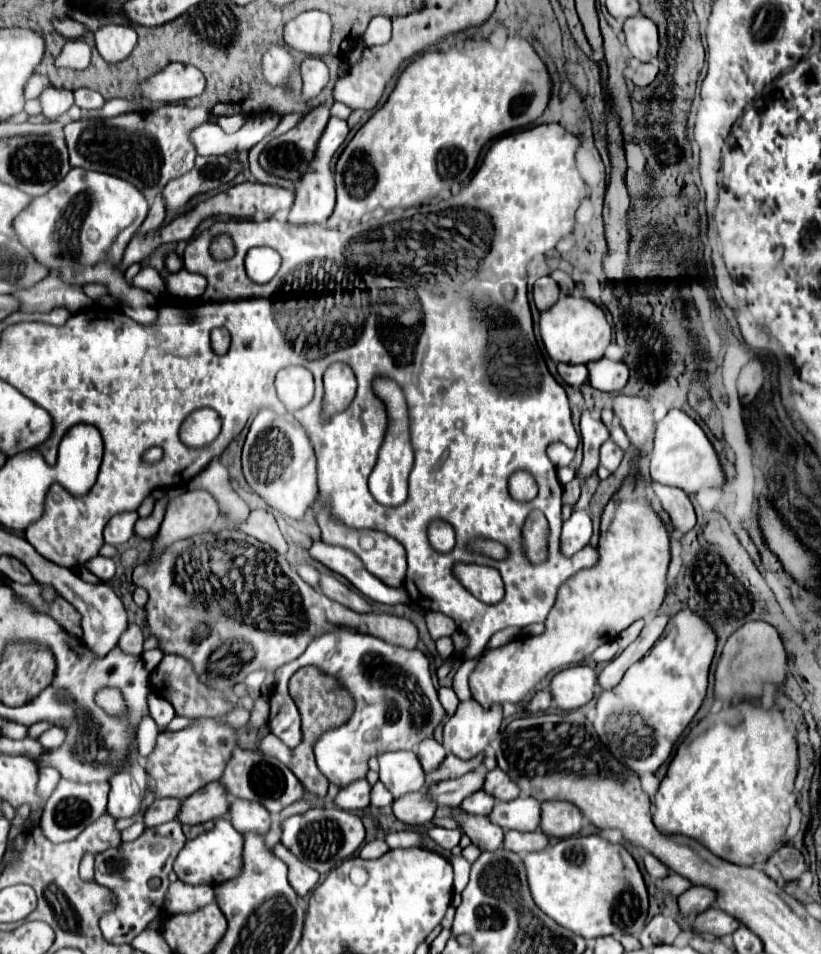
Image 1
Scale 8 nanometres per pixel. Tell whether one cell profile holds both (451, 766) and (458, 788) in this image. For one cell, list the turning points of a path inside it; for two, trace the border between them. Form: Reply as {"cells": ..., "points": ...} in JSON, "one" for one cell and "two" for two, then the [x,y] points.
{"cells":"two","points":[[426,788],[431,788],[432,786],[440,782],[458,779],[459,777],[466,775],[469,771],[472,771],[474,768],[483,765]]}

